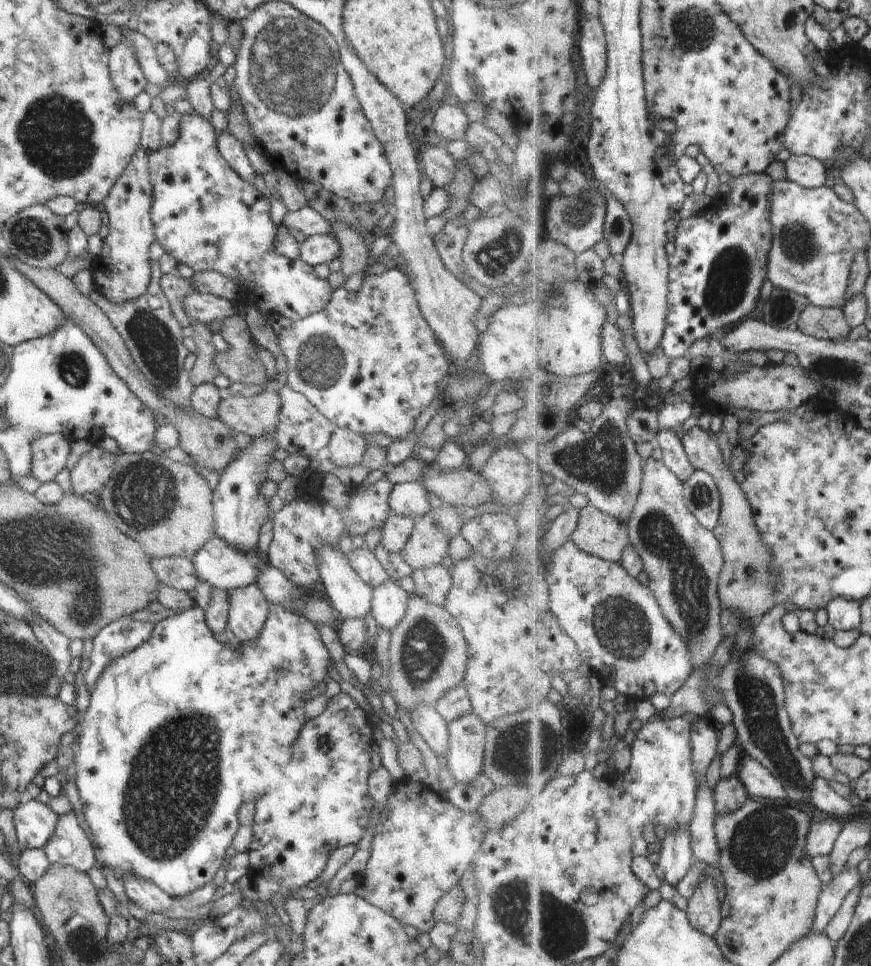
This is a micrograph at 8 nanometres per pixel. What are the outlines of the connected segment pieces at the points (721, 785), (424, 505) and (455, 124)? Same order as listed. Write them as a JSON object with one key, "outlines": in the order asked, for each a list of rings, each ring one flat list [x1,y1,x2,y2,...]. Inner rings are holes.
{"outlines":[[[738,773,730,778,723,778,719,781,716,788,716,804,718,804,719,816,732,816,742,809,750,794,744,786,744,782,740,782,742,778]],[[419,481,394,485,388,496,388,506,395,515,411,518,414,523,433,509,429,490]],[[444,103,436,110,433,117,433,128,442,143,465,140,464,136,470,123,461,104,455,106]]]}

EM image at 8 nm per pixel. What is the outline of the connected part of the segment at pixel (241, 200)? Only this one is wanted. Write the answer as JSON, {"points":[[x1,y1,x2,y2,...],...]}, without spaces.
{"points":[[195,113,182,115,179,130,174,144,149,151,148,156,153,194,151,220,154,240,162,250,194,272,214,271,232,278,238,286,238,302,247,298,244,304,255,306,269,321,274,322,280,317,297,321,324,310,335,289,328,279,318,278,313,266,301,264,275,251,274,242,282,229,270,216,270,203,256,186,242,180,224,160,216,146,216,130,209,119]]}

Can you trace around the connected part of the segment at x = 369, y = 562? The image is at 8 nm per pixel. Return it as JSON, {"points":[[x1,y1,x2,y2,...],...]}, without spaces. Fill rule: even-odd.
{"points":[[365,546,358,549,354,548,346,556,349,564,368,586,376,588,376,586,388,582,388,578,391,578,380,565,373,551,368,550]]}

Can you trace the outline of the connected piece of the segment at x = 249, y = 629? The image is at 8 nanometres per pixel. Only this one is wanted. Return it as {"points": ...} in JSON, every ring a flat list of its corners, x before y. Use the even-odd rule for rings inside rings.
{"points":[[249,584,231,590,227,597,230,603,227,628,240,642,256,640,270,611,270,604,260,588,256,584]]}

